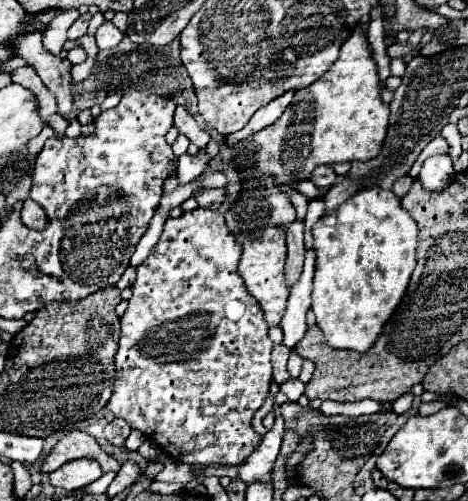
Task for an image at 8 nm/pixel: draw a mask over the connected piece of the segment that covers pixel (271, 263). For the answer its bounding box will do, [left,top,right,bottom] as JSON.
[226,29,390,327]

